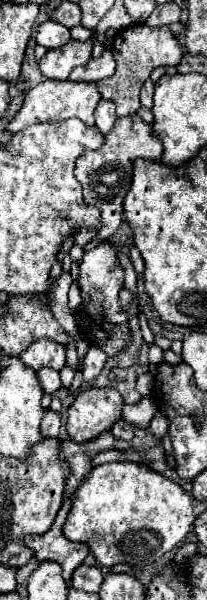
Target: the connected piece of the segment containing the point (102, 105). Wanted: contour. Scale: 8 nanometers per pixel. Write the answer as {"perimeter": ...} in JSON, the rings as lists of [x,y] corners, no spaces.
{"perimeter":[[[101,100],[101,102],[97,104],[97,108],[95,108],[95,126],[97,126],[103,134],[107,134],[107,132],[111,132],[115,120],[117,120],[115,104],[113,104],[111,100]]]}

